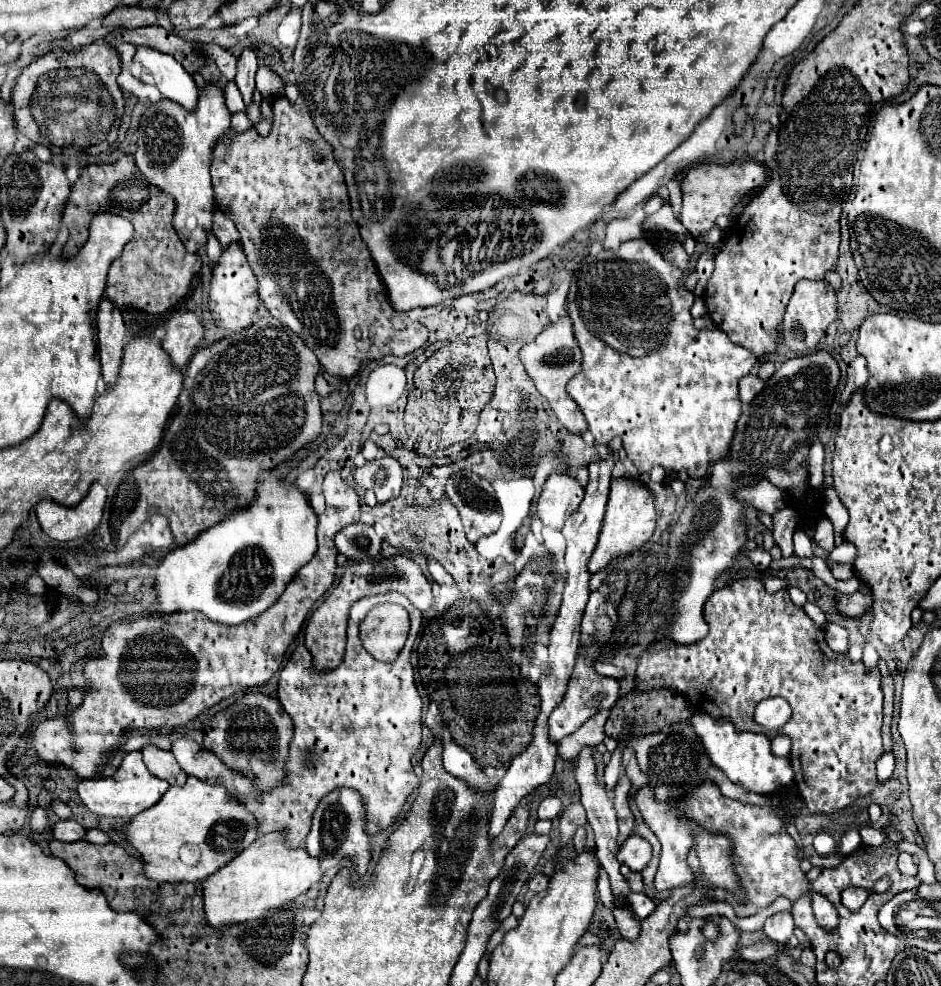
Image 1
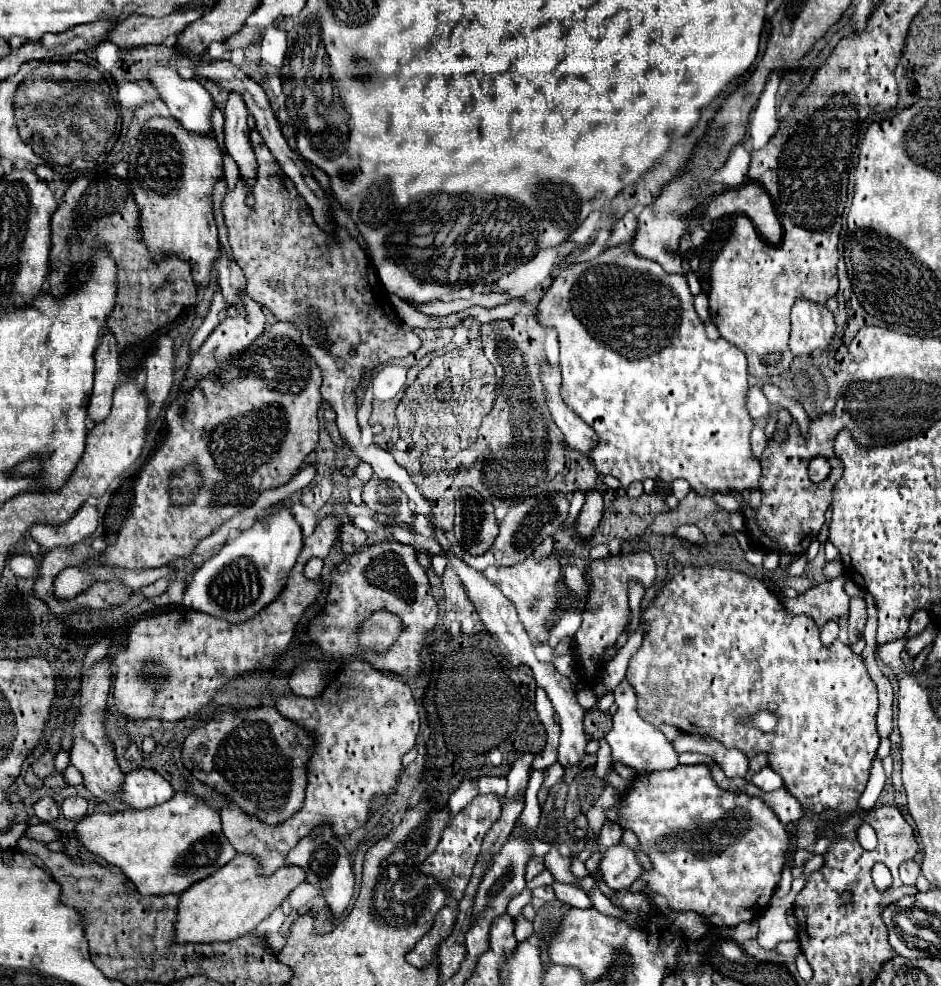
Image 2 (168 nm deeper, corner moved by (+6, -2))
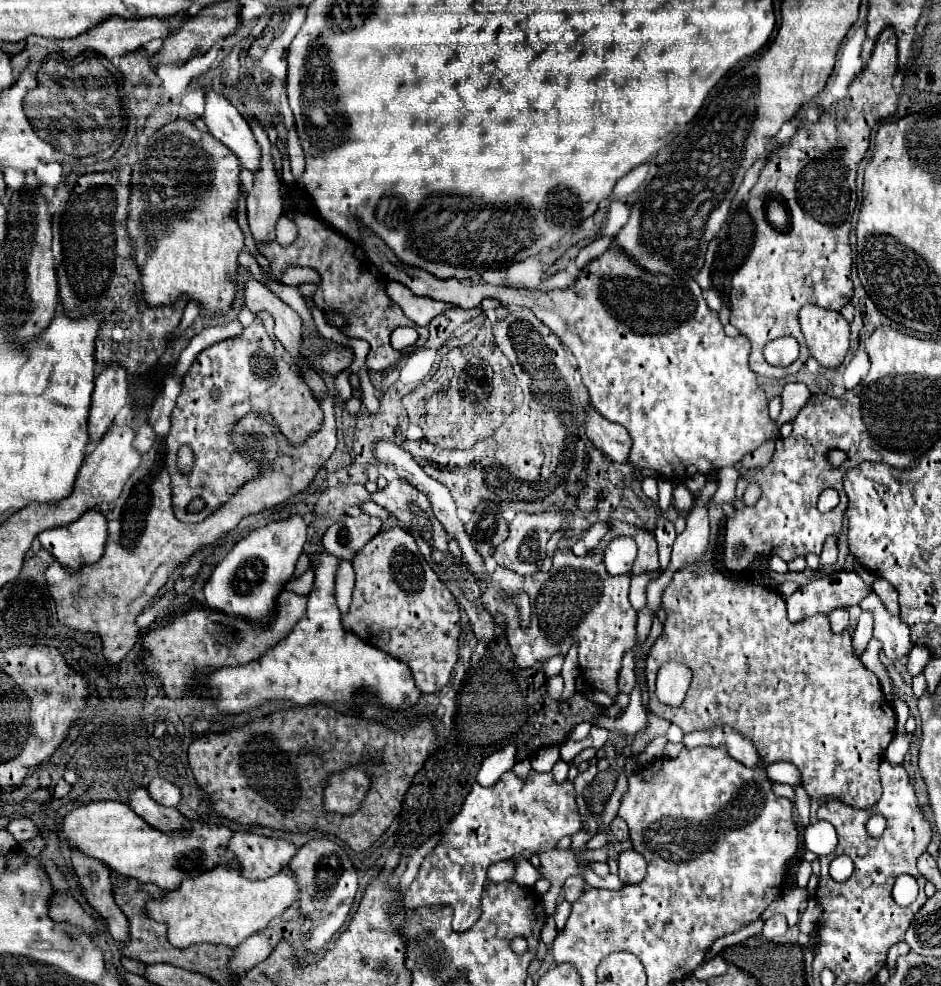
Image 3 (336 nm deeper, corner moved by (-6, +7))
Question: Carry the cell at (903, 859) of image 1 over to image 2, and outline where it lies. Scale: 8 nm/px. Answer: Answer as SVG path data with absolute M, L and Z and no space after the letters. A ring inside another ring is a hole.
M904 861L900 865L900 879L906 883L906 885L914 885L916 879L920 875L920 865L916 865L914 861Z

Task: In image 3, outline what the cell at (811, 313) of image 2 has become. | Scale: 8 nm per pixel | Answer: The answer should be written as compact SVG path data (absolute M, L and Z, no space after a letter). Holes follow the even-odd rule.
M806 304L798 312L798 322L808 350L820 366L836 368L844 362L850 346L850 324L840 312Z

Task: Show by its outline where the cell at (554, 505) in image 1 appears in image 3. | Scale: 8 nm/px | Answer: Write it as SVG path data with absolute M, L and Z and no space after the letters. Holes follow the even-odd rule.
M552 506L548 512L542 514L526 514L526 512L518 512L516 518L510 524L510 534L508 538L496 548L494 558L498 562L498 566L504 566L516 574L522 576L530 576L536 574L546 558L546 542L550 540L550 536L560 530L560 524L564 520L564 512L556 506Z

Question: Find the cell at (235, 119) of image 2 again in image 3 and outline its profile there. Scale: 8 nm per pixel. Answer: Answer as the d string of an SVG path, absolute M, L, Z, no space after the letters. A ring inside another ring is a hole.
M250 122L260 148L264 150L264 166L260 168L260 178L256 178L254 188L248 192L248 226L256 244L268 244L276 240L276 220L282 214L282 194L280 180L270 160L270 140L260 122Z

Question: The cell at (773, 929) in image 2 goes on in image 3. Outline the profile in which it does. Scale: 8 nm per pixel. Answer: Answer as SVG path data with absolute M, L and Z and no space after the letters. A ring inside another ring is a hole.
M776 914L776 916L772 916L770 920L764 922L762 934L764 934L768 940L772 940L772 938L776 938L776 936L782 936L786 930L788 930L786 918L784 918L782 914Z

